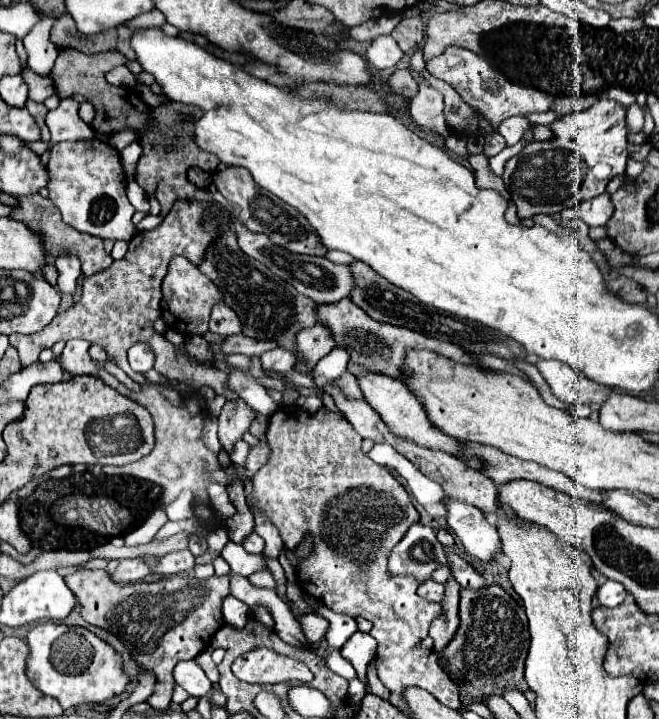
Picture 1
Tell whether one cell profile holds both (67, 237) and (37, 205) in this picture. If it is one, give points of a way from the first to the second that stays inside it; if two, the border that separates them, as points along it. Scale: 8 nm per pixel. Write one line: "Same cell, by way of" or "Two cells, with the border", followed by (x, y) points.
Same cell, by way of (46, 225)

